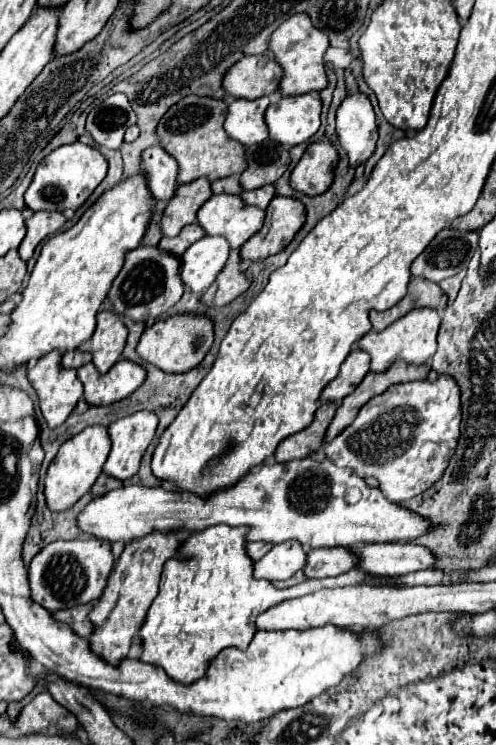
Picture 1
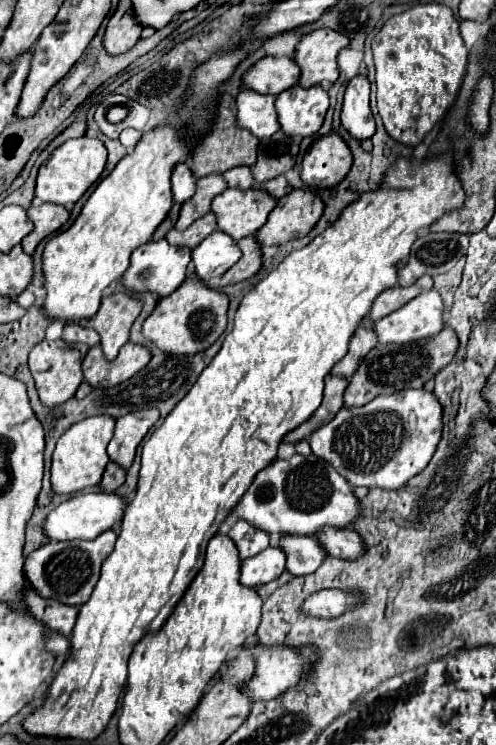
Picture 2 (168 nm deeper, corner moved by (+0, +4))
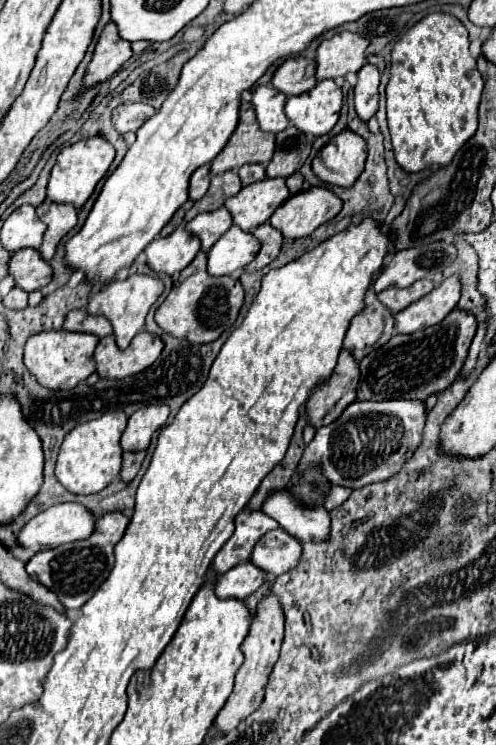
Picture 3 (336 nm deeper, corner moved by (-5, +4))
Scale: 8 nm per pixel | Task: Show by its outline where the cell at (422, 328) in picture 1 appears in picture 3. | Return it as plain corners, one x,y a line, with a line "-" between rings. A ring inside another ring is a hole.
450,276
430,294
394,314
396,332
414,334
420,328
428,328
442,322
456,308
458,298
460,298
460,282
456,276

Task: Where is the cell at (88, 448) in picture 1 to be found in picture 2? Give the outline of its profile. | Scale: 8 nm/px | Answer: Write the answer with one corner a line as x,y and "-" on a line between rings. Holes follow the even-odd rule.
91,416
91,418
85,418
77,424
73,424
57,440
57,446
55,446
55,452
53,452
53,464
51,464
53,492
73,494
73,492
85,490
85,488
101,482
103,470
109,462
107,444
113,438
113,430
115,430
115,418
111,418
111,416

